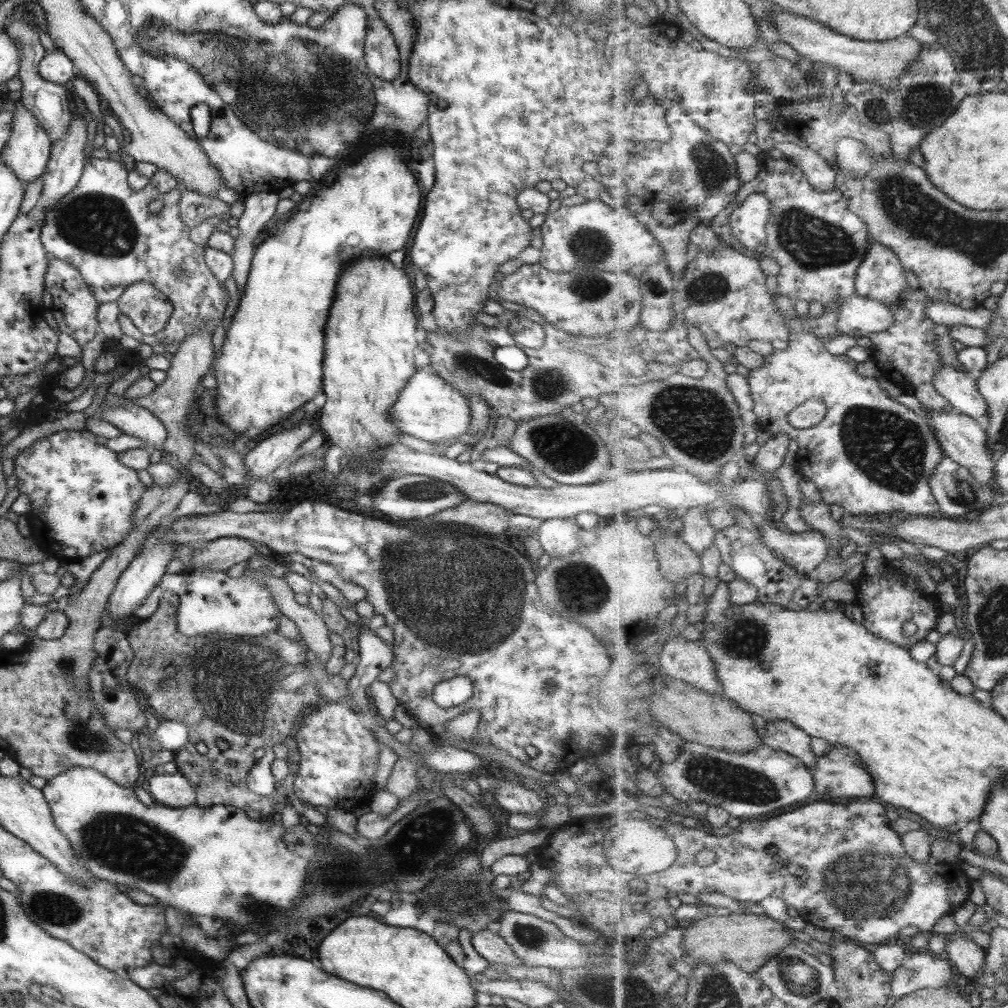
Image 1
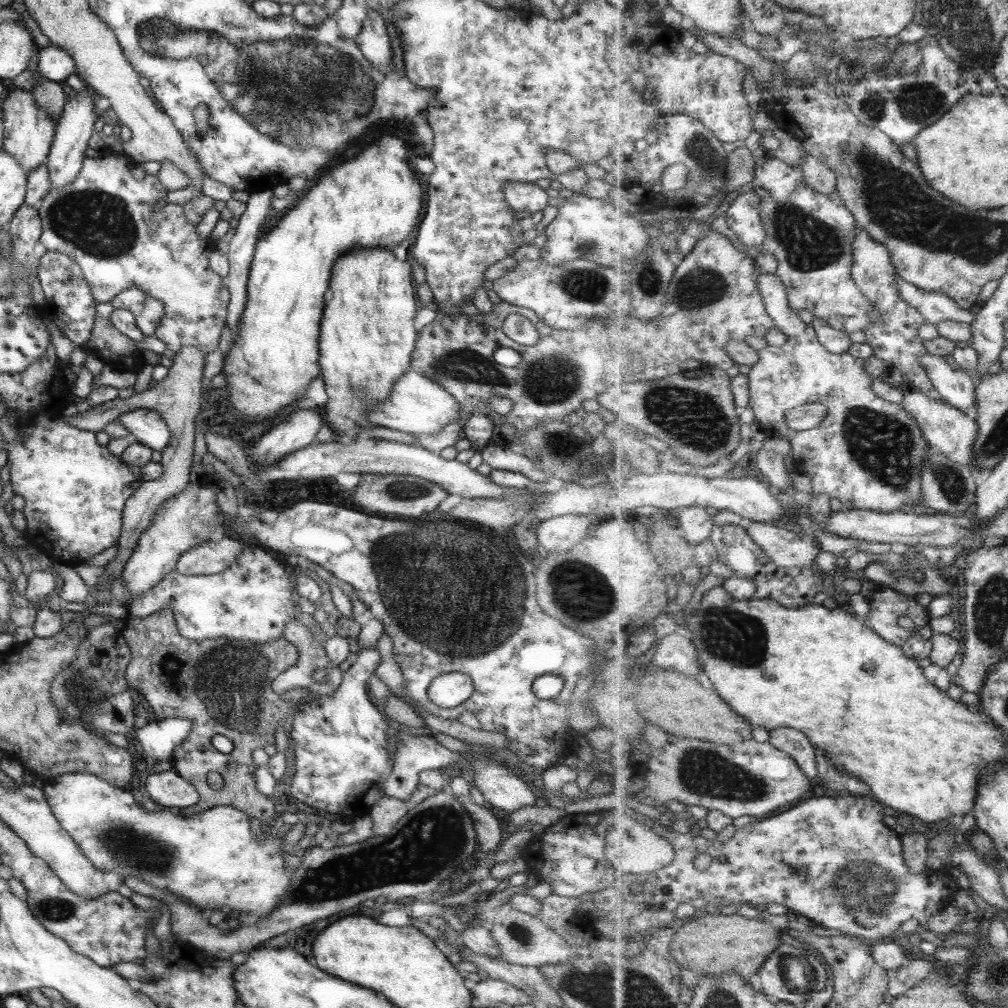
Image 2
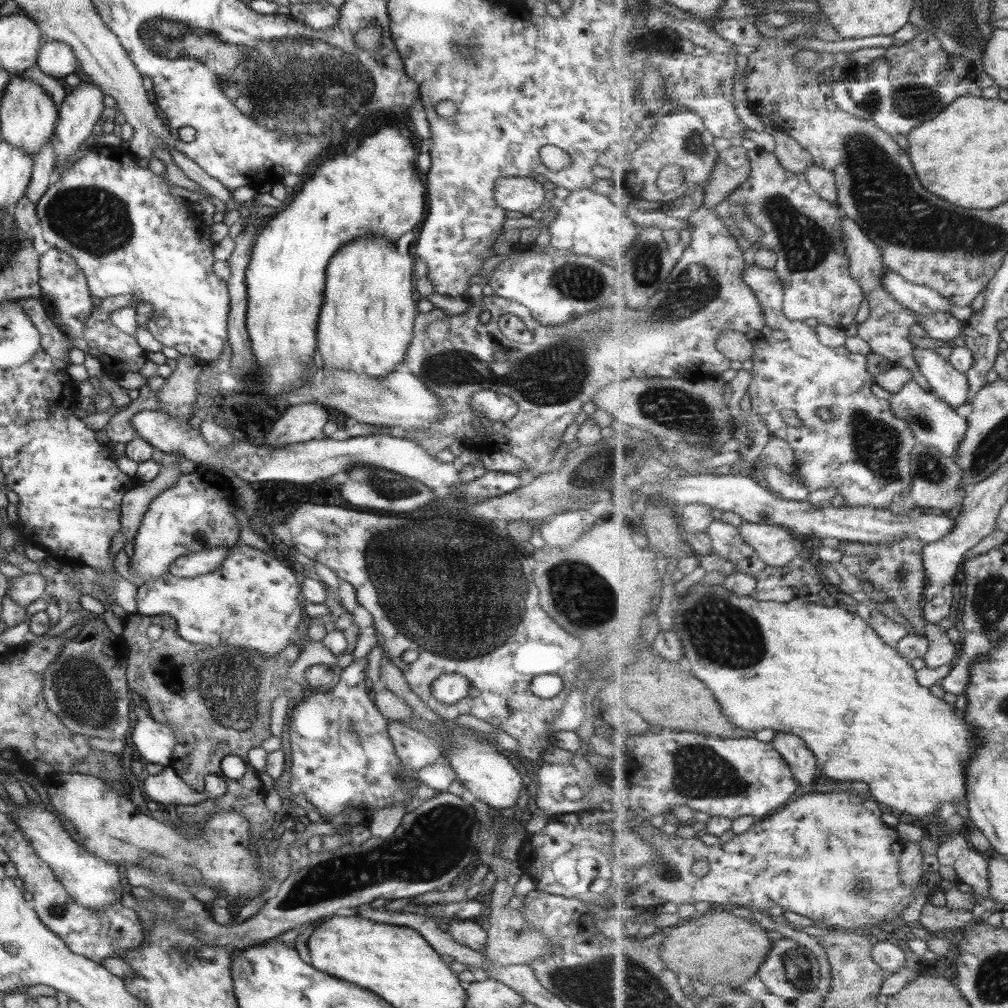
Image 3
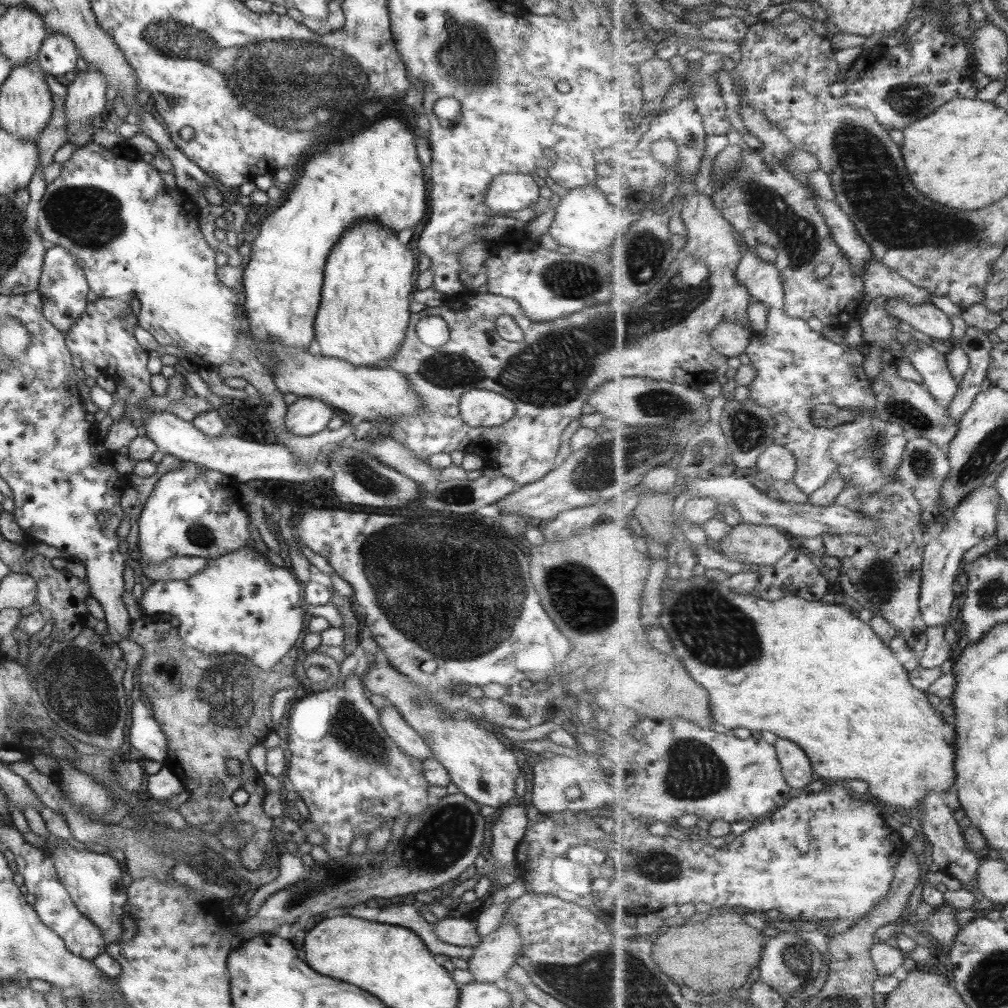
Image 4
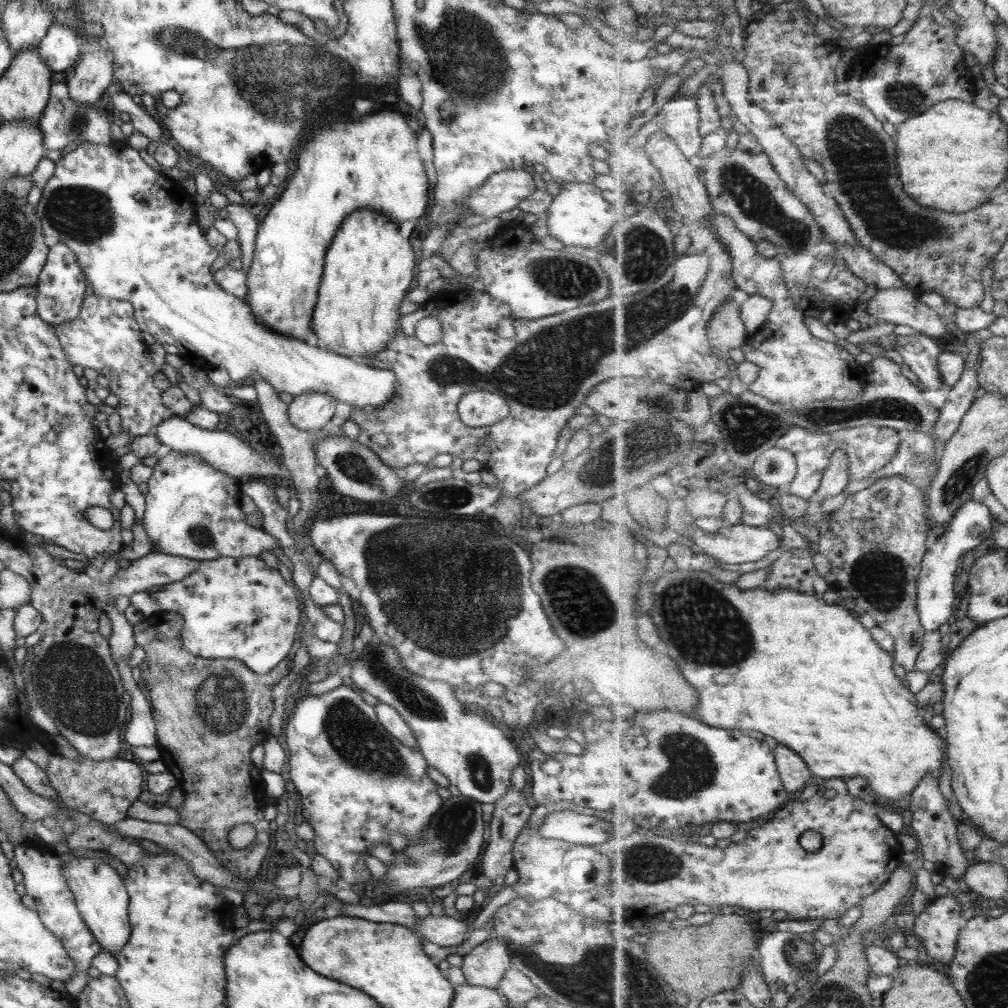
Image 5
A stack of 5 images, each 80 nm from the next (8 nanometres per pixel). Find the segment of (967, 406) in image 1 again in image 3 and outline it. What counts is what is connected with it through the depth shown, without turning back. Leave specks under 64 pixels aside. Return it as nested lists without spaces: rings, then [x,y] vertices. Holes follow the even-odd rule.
[[[915,347],[913,354],[939,399],[955,408],[969,402],[970,386],[965,372],[959,372],[935,350]]]

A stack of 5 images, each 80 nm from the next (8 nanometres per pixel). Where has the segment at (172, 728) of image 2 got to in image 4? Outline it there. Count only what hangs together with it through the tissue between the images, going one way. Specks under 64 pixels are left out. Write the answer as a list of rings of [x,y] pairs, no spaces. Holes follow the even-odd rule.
[[[142,697],[132,701],[127,742],[143,754],[143,759],[147,758],[163,764],[167,758],[164,732],[154,721],[150,706]]]

